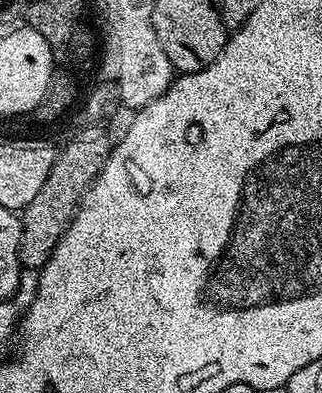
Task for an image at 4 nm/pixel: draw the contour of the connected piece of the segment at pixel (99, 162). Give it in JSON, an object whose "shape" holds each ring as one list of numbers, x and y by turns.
{"shape":[[87,124,79,128,71,139,73,145,61,147,60,154,55,156,52,171,44,187,40,187,40,195,36,195,36,199,32,199,32,203,28,203,28,207,21,210,20,259,27,270,41,270,47,259,54,254,56,243,64,235,79,201,90,188,91,182,101,174,102,167,112,150,112,137,110,141,105,131,105,128,97,124]]}

